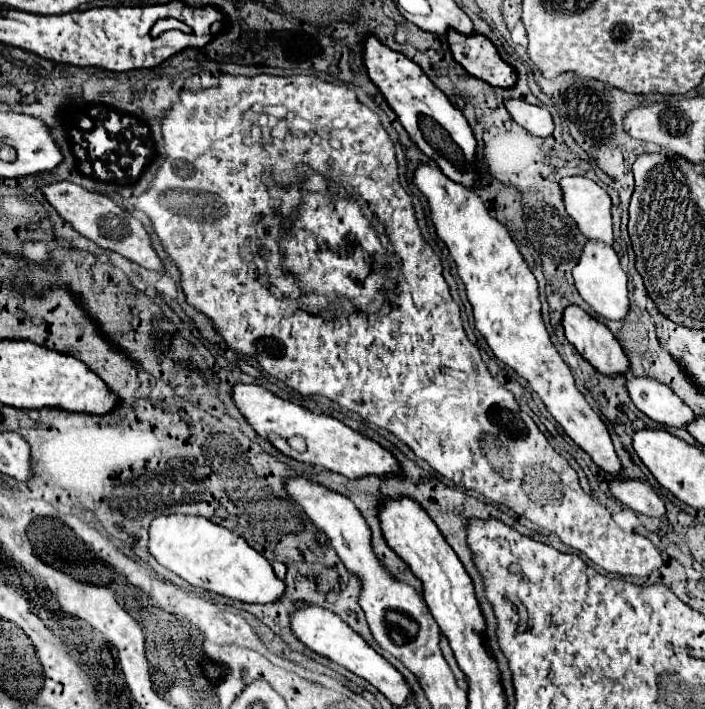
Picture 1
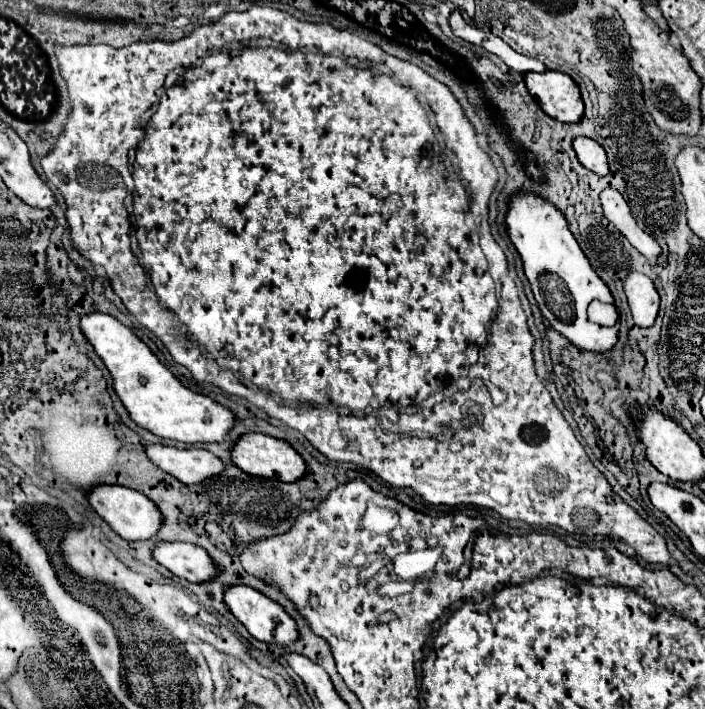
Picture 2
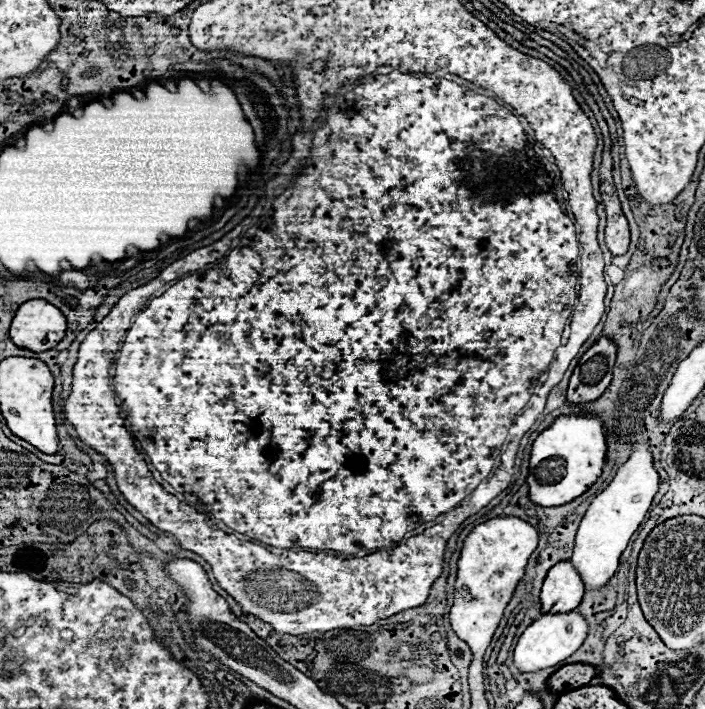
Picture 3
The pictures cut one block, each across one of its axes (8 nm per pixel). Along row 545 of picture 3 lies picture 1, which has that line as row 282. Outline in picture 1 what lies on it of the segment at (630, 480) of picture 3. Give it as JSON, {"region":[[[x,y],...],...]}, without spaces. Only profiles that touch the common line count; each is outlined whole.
{"region":[[[588,240],[584,250],[582,250],[582,256],[580,256],[578,264],[572,270],[572,276],[574,276],[574,282],[576,282],[576,290],[580,292],[580,296],[590,304],[590,308],[598,316],[604,316],[606,320],[616,320],[616,322],[626,320],[626,316],[630,312],[628,276],[622,270],[620,258],[618,258],[618,254],[614,252],[612,246]]]}

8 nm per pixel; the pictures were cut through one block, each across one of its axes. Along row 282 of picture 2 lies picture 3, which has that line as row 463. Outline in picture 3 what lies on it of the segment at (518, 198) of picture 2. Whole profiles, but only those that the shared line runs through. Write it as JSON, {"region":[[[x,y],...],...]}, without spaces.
{"region":[[[570,414],[558,416],[532,444],[530,468],[528,468],[528,490],[530,500],[552,508],[562,506],[580,494],[584,494],[602,474],[606,458],[606,432],[602,430],[602,418],[594,414]]]}

